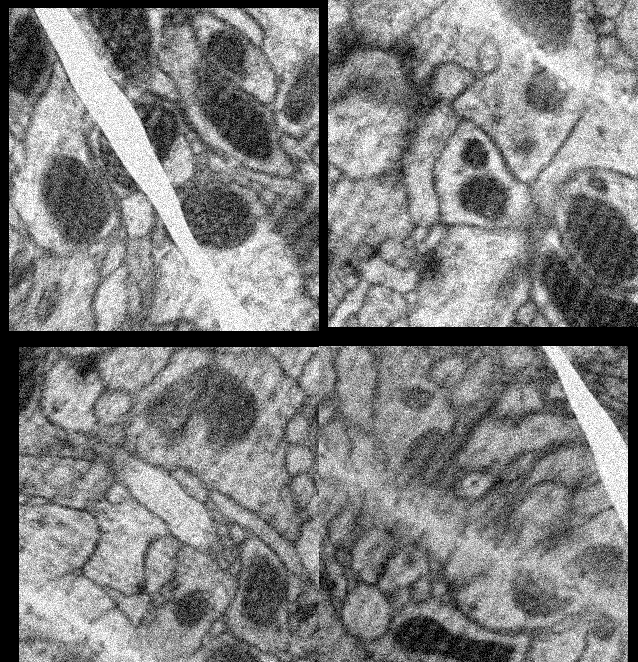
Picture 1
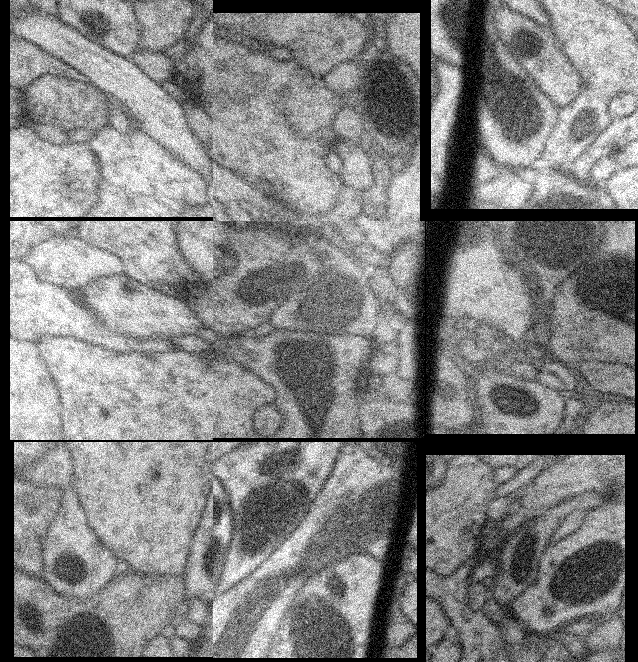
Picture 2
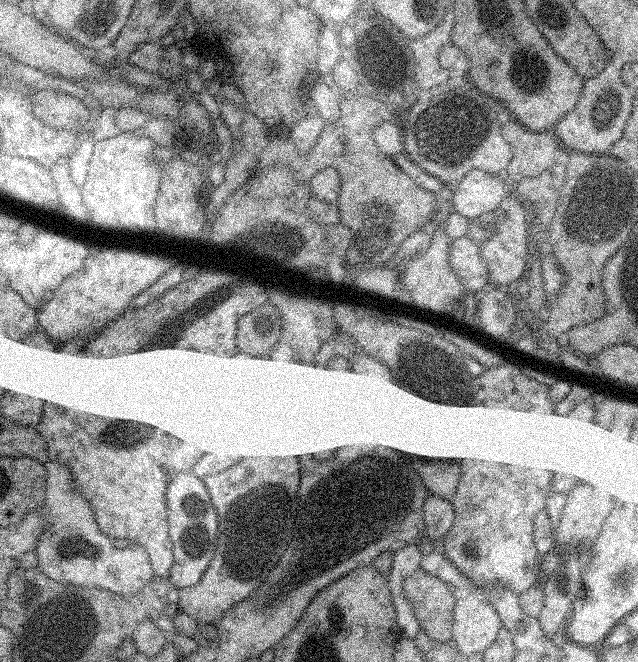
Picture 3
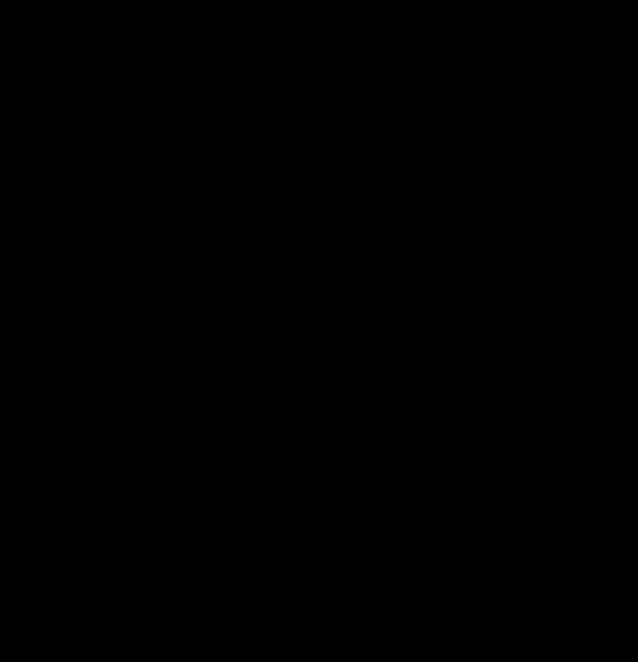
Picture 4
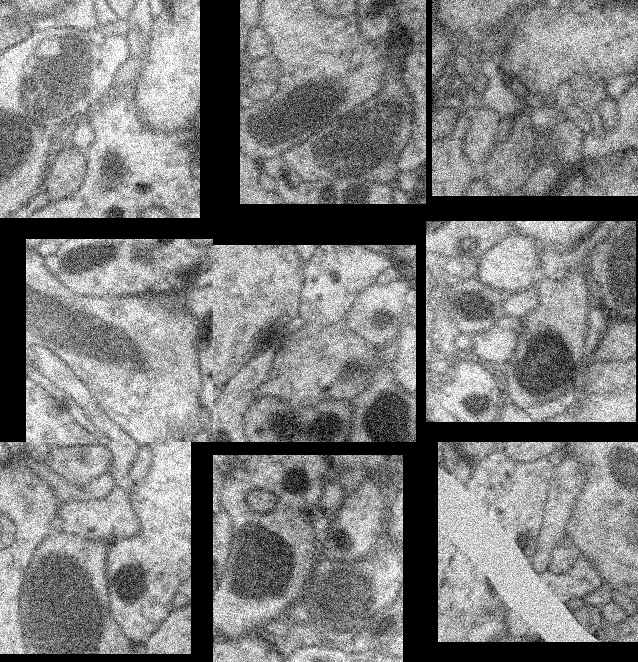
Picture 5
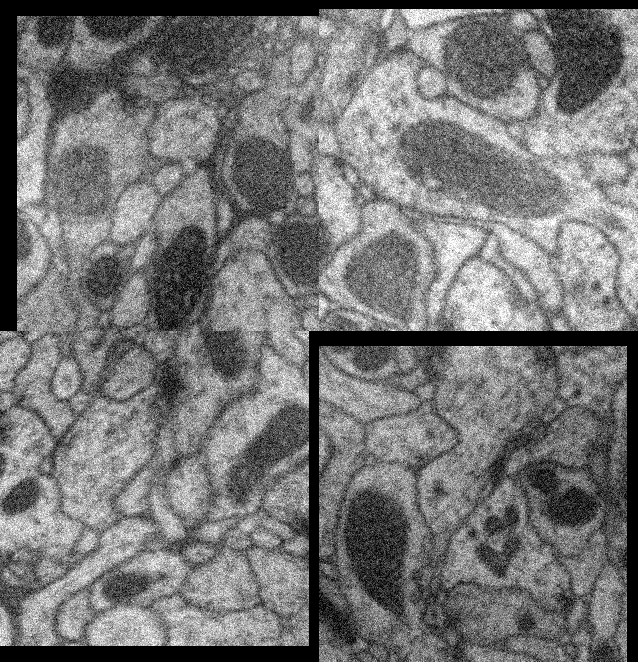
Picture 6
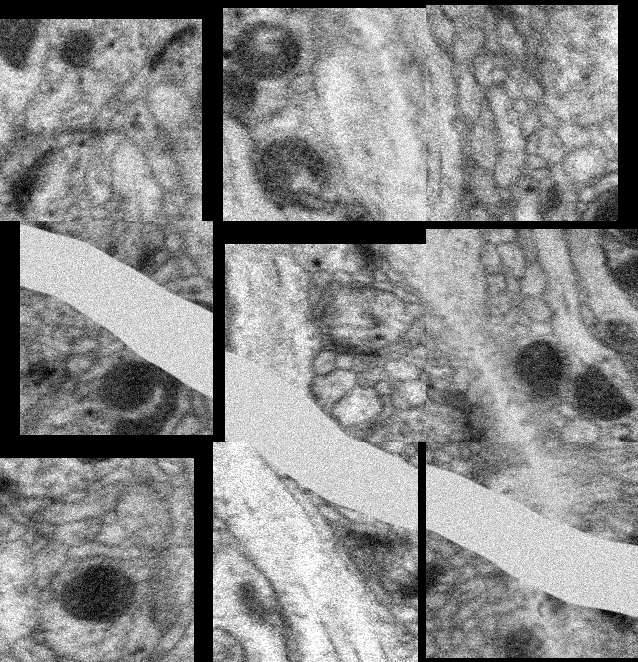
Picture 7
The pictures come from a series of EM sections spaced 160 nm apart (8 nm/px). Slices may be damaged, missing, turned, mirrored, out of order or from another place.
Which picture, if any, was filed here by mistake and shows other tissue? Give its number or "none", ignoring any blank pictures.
7

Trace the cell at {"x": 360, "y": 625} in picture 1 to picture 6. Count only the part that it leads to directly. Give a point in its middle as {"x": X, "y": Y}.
{"x": 126, "y": 636}

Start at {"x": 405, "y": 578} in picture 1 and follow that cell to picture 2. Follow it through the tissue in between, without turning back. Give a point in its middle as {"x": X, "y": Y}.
{"x": 480, "y": 641}

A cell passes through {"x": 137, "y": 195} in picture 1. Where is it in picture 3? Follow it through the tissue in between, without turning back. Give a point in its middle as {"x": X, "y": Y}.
{"x": 480, "y": 192}

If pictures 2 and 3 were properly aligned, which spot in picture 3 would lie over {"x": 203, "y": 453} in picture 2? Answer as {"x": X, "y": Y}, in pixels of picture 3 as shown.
{"x": 165, "y": 460}

